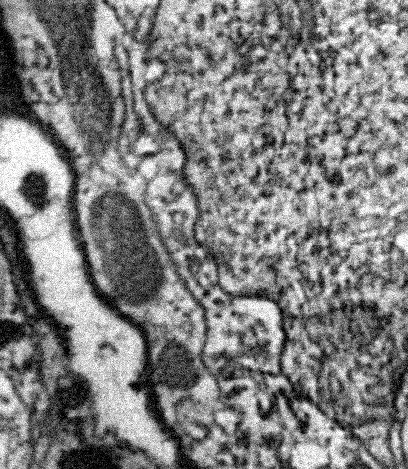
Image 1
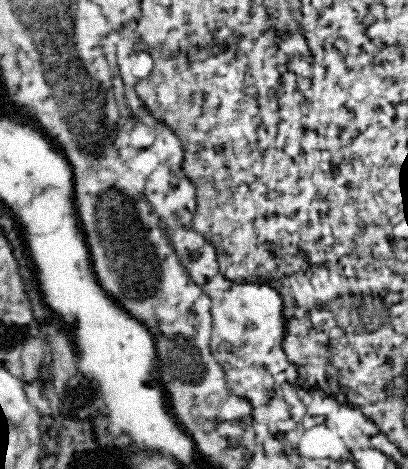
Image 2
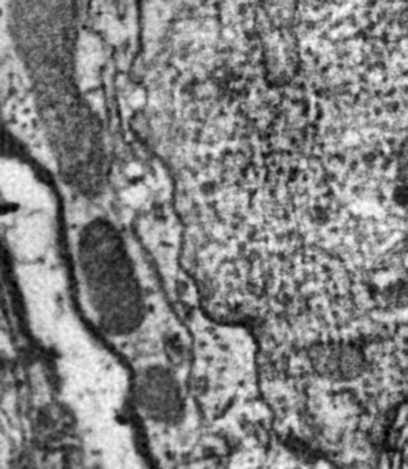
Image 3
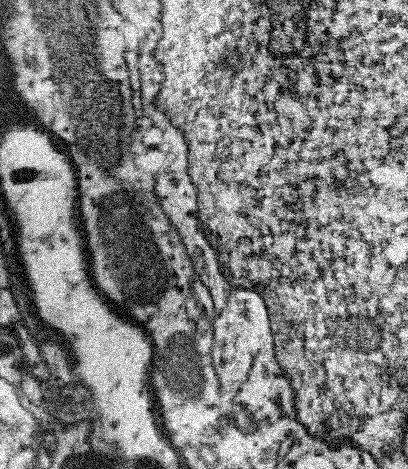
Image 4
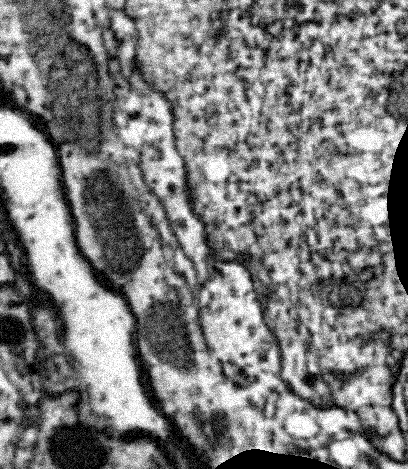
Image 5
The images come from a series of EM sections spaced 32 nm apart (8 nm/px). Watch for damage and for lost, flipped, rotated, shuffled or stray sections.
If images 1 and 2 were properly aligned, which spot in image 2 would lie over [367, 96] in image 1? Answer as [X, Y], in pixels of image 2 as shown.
[358, 85]

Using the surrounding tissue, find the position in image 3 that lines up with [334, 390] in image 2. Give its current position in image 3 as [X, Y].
[307, 436]

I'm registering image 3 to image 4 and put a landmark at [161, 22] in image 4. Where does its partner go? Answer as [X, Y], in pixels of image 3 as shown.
[140, 36]

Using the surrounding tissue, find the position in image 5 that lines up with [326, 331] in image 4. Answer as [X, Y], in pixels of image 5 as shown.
[311, 292]

